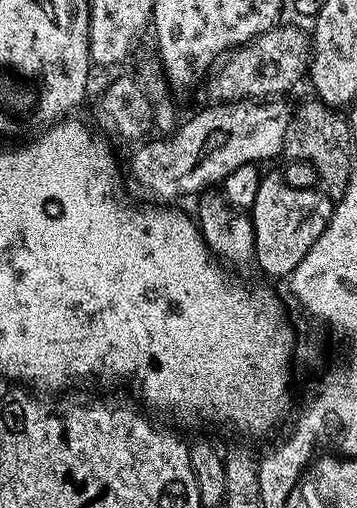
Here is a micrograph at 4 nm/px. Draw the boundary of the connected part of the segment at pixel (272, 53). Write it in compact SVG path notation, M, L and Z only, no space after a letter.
M277 25L272 30L251 39L244 46L237 47L211 72L213 75L208 83L208 91L213 95L213 100L264 101L269 97L280 97L283 96L280 95L283 91L290 90L303 75L305 78L309 74L309 32L284 26Z

